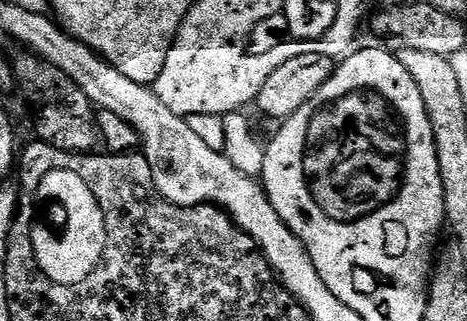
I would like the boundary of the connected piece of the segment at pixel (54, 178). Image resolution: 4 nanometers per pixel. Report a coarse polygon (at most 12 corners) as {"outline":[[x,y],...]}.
{"outline":[[46,170],[30,224],[36,268],[86,281],[105,255],[105,216],[77,172]]}

